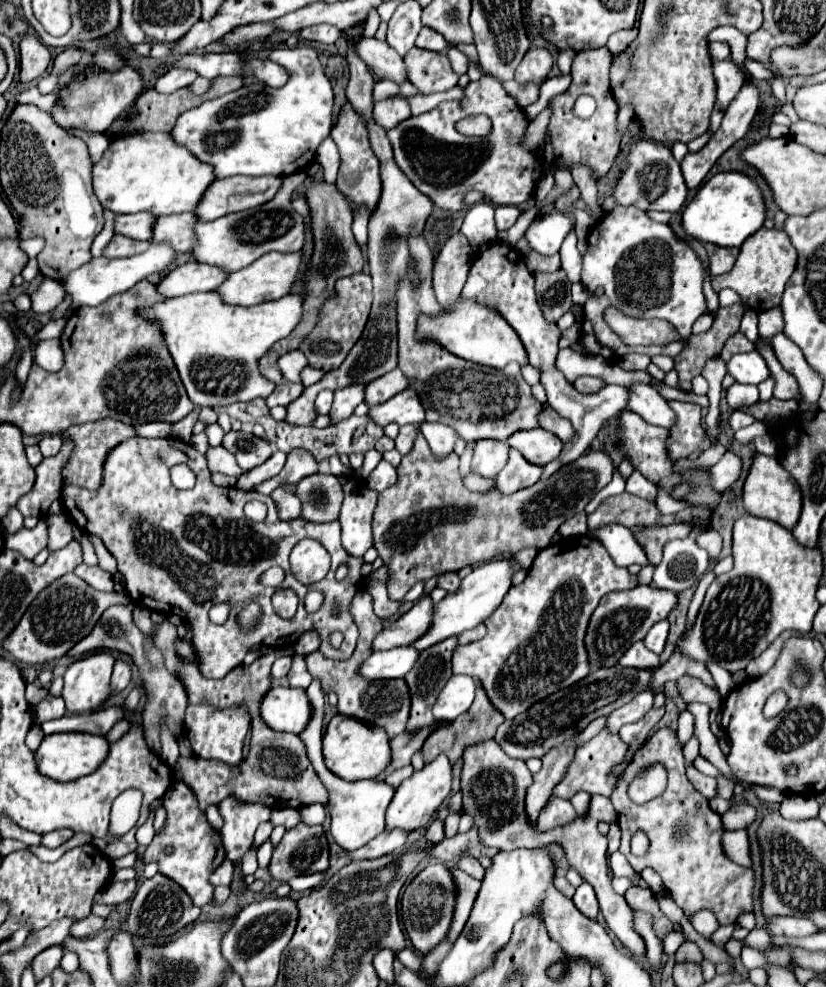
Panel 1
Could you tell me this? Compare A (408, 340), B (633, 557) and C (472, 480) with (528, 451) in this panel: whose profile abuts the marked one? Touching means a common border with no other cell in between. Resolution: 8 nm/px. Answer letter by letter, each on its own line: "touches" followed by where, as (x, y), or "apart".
A: touches (521, 429)
B: apart
C: apart

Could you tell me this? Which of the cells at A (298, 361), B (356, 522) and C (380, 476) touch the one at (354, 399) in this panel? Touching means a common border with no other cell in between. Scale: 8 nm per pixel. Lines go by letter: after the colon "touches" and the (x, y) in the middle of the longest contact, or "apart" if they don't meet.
A: apart
B: apart
C: apart

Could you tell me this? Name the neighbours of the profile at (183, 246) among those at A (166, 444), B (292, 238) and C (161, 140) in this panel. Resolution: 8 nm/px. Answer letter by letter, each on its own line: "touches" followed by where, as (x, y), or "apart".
A: apart
B: touches (194, 236)
C: touches (174, 213)

